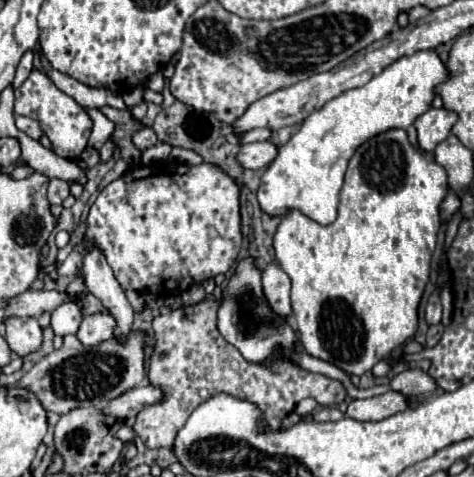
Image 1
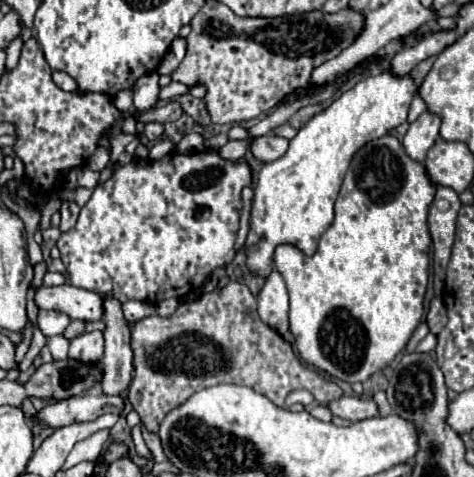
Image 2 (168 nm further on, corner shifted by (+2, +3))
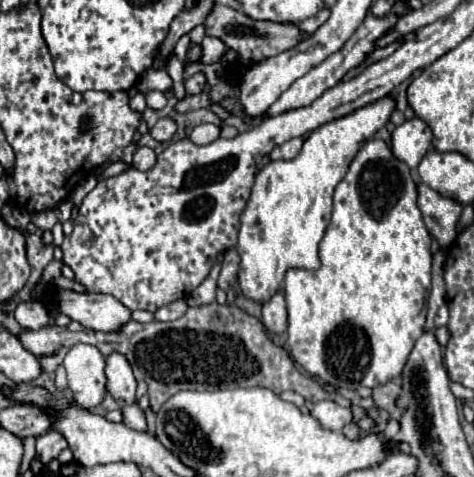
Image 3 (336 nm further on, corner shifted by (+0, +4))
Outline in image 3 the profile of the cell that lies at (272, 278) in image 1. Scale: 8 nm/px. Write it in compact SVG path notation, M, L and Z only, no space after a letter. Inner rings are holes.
M283 290L263 304L263 324L271 334L283 334L287 330L287 302Z

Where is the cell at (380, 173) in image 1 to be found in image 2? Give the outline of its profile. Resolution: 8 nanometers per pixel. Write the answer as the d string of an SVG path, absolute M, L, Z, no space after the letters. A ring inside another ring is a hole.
M385 135L369 141L355 153L335 201L335 219L319 239L317 253L307 257L293 245L277 247L275 269L285 279L291 303L289 329L305 363L345 383L363 383L405 349L423 317L431 247L427 211L433 195L435 187L425 167L409 159L393 135Z

